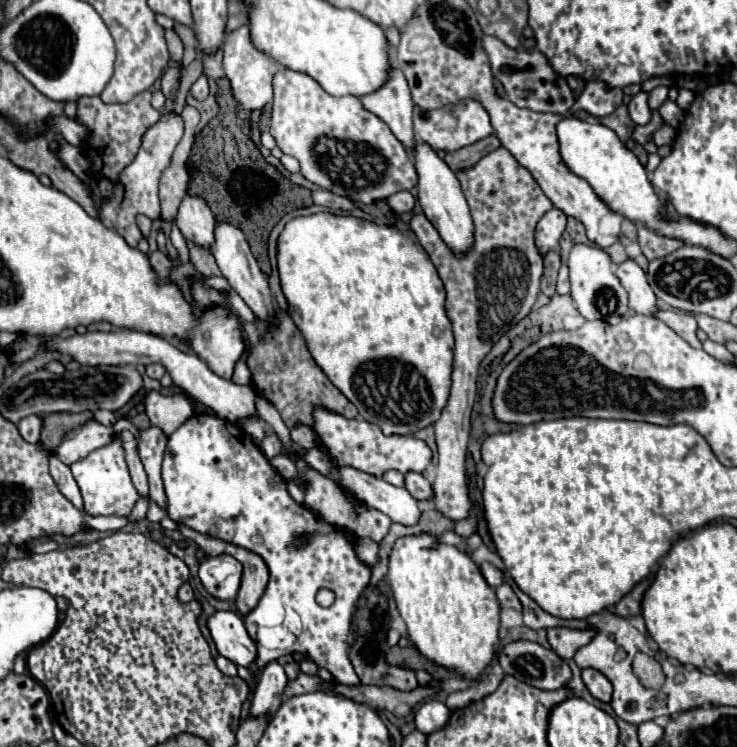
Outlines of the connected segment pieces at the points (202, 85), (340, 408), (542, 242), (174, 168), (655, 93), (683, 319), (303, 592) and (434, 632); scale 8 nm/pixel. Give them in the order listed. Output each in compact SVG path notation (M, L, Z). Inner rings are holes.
M202 75L192 87L190 87L190 95L194 97L194 99L206 99L208 97L208 79Z
M278 311L276 315L276 329L270 331L260 321L246 323L246 333L248 341L252 341L250 357L248 357L248 367L252 371L252 383L254 389L260 397L268 399L278 413L282 415L282 421L286 423L288 429L292 429L296 423L314 427L314 411L318 407L324 407L332 413L338 413L346 419L352 419L358 415L356 407L330 383L330 379L324 375L324 371L316 365L312 359L302 333L294 325L294 321ZM260 335L264 335L264 343L260 343Z
M550 209L536 227L536 243L540 245L540 253L544 255L548 249L554 249L566 229L566 215L560 209Z
M184 107L182 111L182 119L186 123L186 131L182 141L178 143L178 147L174 149L172 161L170 165L164 169L162 177L160 177L160 201L162 201L162 219L174 219L178 205L182 201L182 197L186 195L186 187L188 187L188 171L186 171L186 159L190 155L192 149L192 141L194 141L194 131L196 125L200 121L200 115L196 109L192 107Z
M656 87L650 91L650 109L660 109L662 103L668 99L668 87Z
M660 309L660 311L654 313L654 317L664 321L674 333L678 333L682 339L686 339L692 347L698 347L698 339L696 339L698 325L696 325L696 319L692 315L680 313L680 311L674 311L674 309L668 309L668 311Z
M194 415L194 417L190 417L184 425L180 425L180 427L172 433L172 437L168 439L168 445L166 445L166 453L164 453L162 481L164 481L166 501L168 501L166 511L168 511L168 517L170 517L172 521L176 521L178 525L192 527L194 531L204 533L204 535L208 535L208 537L216 537L216 539L222 539L222 541L234 543L234 545L238 545L238 547L244 547L244 549L248 549L248 551L254 551L254 553L258 553L258 555L266 561L266 565L268 565L268 569L270 569L270 583L268 583L266 593L262 595L260 603L256 605L256 609L252 609L252 611L244 617L246 629L248 629L248 633L250 633L252 639L256 639L256 633L258 633L258 627L260 627L260 625L282 623L282 619L284 619L284 607L292 607L292 609L300 615L300 619L302 619L302 633L300 633L298 641L296 641L288 651L274 649L274 651L278 651L276 655L268 655L268 653L272 653L272 651L268 651L268 649L264 649L264 647L258 647L258 659L256 659L256 663L252 665L252 669L254 669L254 671L256 671L256 669L262 669L268 661L278 659L280 653L282 653L282 655L284 655L284 653L304 653L304 655L308 655L308 659L314 661L318 667L328 669L328 671L334 675L334 679L336 679L338 683L342 683L342 685L346 685L346 687L360 687L360 679L356 677L356 673L354 673L354 669L352 669L352 663L348 661L346 651L348 651L348 635L350 635L350 617L352 617L352 609L354 609L354 605L356 605L356 597L360 597L360 589L364 589L364 585L366 585L366 583L370 581L370 577L372 577L372 567L368 567L366 563L362 563L360 557L356 555L356 549L354 549L354 537L352 537L346 529L342 529L342 527L338 527L338 525L332 525L332 523L324 521L320 515L312 513L308 507L298 505L298 503L290 497L290 493L288 493L288 489L286 489L286 481L282 479L282 475L280 475L280 473L268 463L268 459L266 459L266 457L262 455L262 451L254 445L254 441L250 439L250 435L248 435L248 433L242 435L242 429L240 429L240 427L236 427L236 425L232 425L232 423L224 421L224 419L218 419L218 417L214 417L214 415ZM322 587L332 589L334 595L336 595L336 601L334 601L330 607L320 607L320 605L316 603L316 599L314 599L314 597L316 597L316 591L322 589Z
M432 533L396 539L386 573L394 601L418 651L462 677L476 679L494 657L500 605L478 565L454 545L444 545Z

